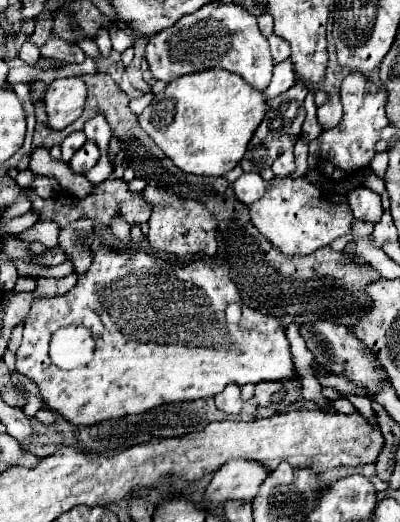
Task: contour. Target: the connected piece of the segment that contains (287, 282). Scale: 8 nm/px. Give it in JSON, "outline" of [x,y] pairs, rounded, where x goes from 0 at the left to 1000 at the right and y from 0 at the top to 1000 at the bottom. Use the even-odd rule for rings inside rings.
{"outline":[[[208,142],[208,157],[218,161],[218,195],[208,218],[163,249],[138,253],[113,238],[88,241],[83,257],[83,284],[113,280],[128,284],[138,276],[153,276],[163,261],[173,261],[188,249],[208,249],[208,234],[233,226],[238,218],[258,218],[283,249],[283,261],[303,272],[303,291],[313,295],[313,318],[338,326],[338,337],[363,345],[368,352],[393,352],[408,364],[423,364],[433,372],[448,372],[448,379],[483,379],[538,414],[543,421],[543,452],[548,452],[548,494],[568,502],[573,533],[593,548],[608,579],[648,594],[658,602],[688,605],[703,621],[783,621],[798,613],[818,613],[833,621],[868,625],[883,632],[893,621],[893,609],[923,594],[923,540],[943,540],[953,533],[943,517],[928,510],[883,502],[883,494],[868,498],[858,483],[838,483],[823,471],[783,483],[778,490],[733,490],[718,494],[698,487],[633,433],[623,418],[623,398],[593,383],[583,372],[583,352],[558,341],[503,341],[493,333],[463,333],[443,318],[433,318],[428,303],[418,303],[388,272],[353,249],[343,222],[323,211],[323,184],[293,165],[293,157],[263,142]]]}

